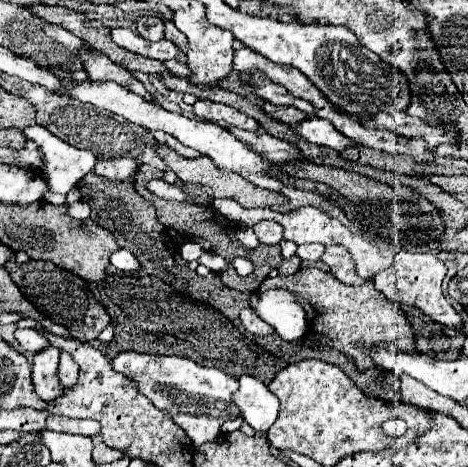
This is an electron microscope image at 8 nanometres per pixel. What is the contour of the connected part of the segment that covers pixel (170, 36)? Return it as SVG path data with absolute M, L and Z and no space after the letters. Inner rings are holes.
M166 21L166 25L164 25L164 39L172 41L182 53L188 51L188 41L186 41L186 37L176 29L176 25L174 25L172 21Z

